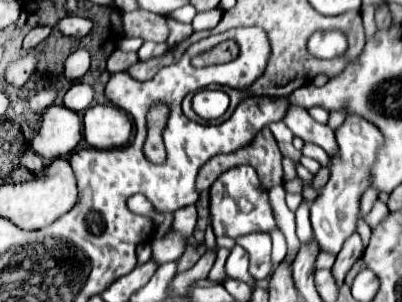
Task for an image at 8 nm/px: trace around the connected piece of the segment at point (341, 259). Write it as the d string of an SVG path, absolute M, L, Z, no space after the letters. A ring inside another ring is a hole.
M353 233L353 235L347 239L347 243L343 245L343 249L339 251L337 261L335 261L335 265L333 265L333 275L335 275L335 279L337 279L339 285L343 285L345 275L347 275L347 271L353 267L353 263L357 261L361 249L363 249L361 237L359 237L359 233Z

